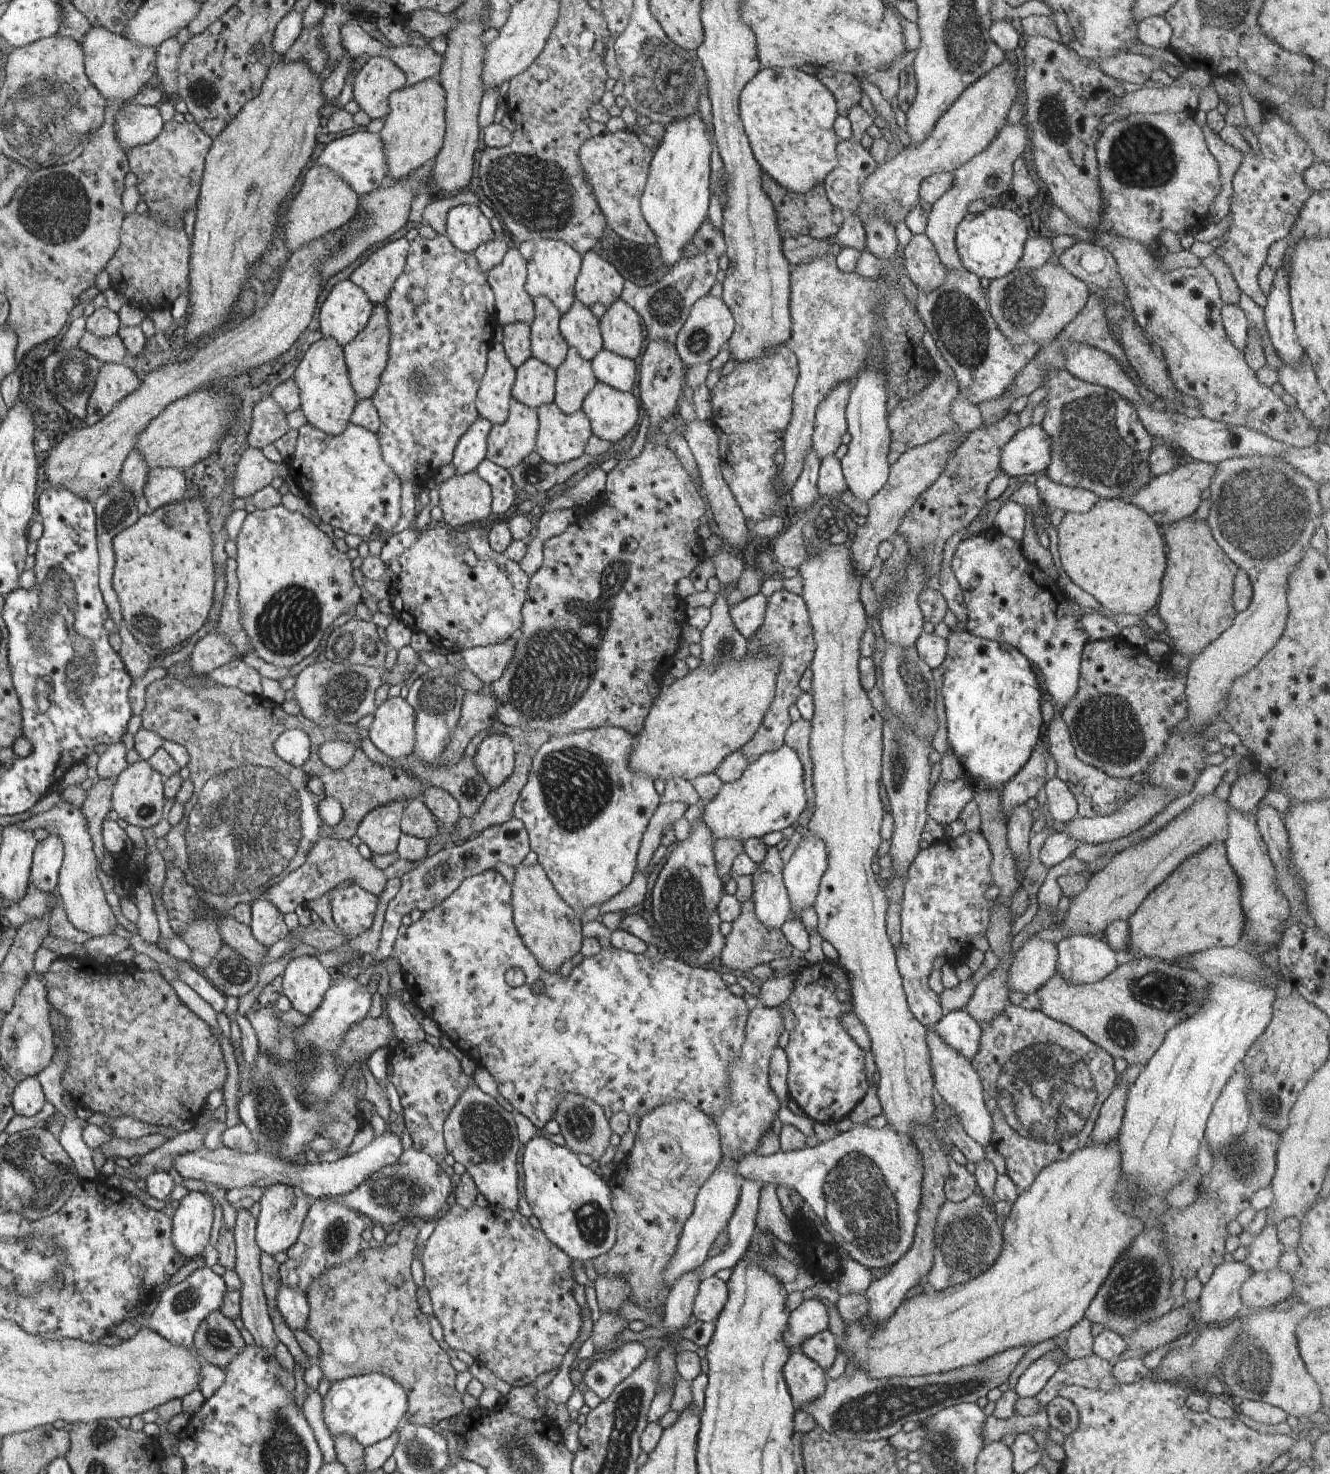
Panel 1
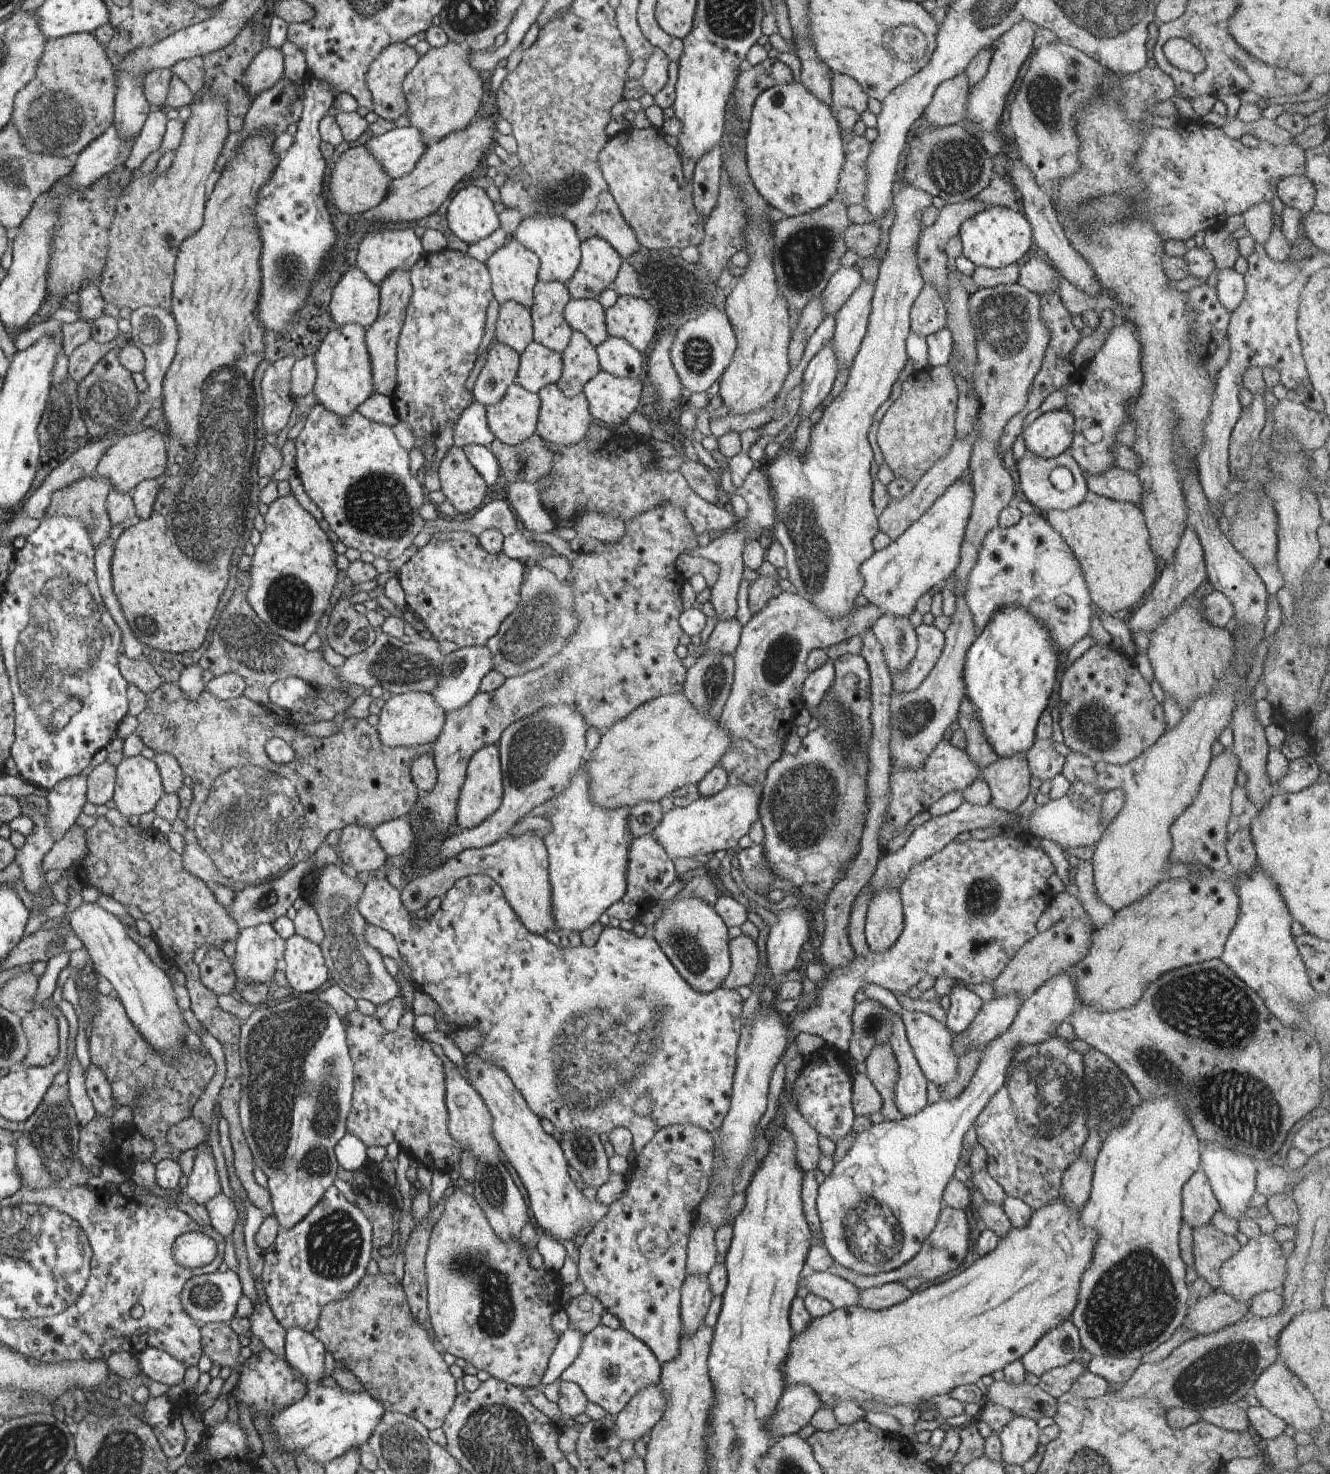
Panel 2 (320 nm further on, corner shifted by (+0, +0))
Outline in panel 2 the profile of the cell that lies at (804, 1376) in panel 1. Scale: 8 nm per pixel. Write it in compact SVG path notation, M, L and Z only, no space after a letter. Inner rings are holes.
M789 1385L784 1388L767 1426L773 1434L770 1438L776 1440L783 1435L799 1432L821 1406L816 1394L808 1386Z

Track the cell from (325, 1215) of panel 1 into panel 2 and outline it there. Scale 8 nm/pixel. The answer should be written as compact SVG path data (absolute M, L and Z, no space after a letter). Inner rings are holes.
M334 1185L325 1190L320 1201L295 1225L288 1229L278 1226L272 1244L263 1250L260 1281L272 1315L285 1330L297 1327L311 1333L319 1322L321 1310L329 1303L342 1301L364 1278L369 1252L374 1245L371 1227L366 1216L349 1204Z

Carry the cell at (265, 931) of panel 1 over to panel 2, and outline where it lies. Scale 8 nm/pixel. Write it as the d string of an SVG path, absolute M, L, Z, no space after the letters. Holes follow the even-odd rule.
M270 923L239 930L231 960L235 982L243 985L269 985L283 952L283 939Z

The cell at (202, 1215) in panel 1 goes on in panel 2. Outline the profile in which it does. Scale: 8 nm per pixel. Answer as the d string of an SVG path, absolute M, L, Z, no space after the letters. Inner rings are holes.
M204 1142L196 1146L196 1154L190 1168L184 1192L192 1201L204 1206L220 1192L213 1155Z

